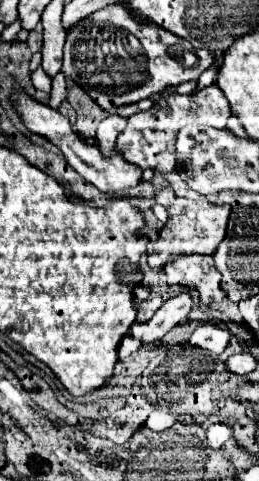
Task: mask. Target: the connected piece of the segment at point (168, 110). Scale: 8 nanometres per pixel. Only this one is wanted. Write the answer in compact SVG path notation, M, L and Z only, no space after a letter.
M208 86L200 90L196 96L180 96L172 94L166 98L160 98L150 110L132 114L128 118L128 124L124 132L118 136L116 152L130 160L132 164L140 168L160 170L160 172L172 172L176 166L176 134L182 124L186 124L188 116L208 116L208 124L212 128L226 128L226 120L230 118L230 106L226 104L226 98L216 86Z

